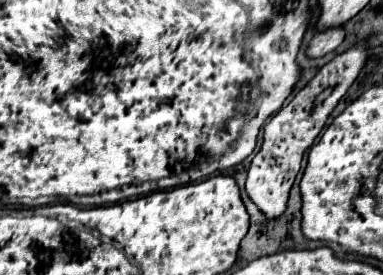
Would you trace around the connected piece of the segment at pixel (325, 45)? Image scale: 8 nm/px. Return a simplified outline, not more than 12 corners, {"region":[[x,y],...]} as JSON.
{"region":[[344,29],[316,33],[306,57],[318,59],[344,41]]}

